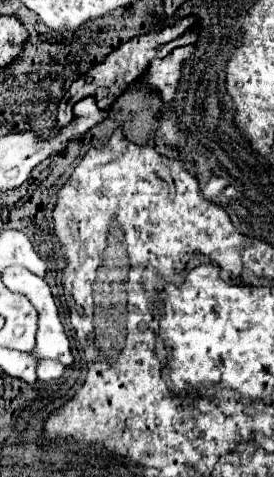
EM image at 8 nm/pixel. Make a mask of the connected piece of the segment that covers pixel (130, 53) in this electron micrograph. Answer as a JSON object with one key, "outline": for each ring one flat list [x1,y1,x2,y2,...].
{"outline":[[192,16,178,20,174,26,168,26,160,32,148,32,144,36,136,36,132,40,128,40,126,44,118,46,102,64,96,64,88,74,84,74,82,78,78,78,70,90,66,92,66,96,62,98,60,106,58,106,58,122,56,128,62,128,62,124,68,124,72,120,72,106,74,102,82,100,84,96,98,96,98,106,100,108,108,108,114,98,124,92,144,70,146,70,146,62,150,62,152,58,162,58,168,52,172,52,178,46,186,46,186,44,194,44,198,34,196,34,196,20]]}

